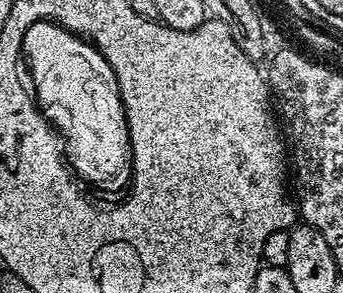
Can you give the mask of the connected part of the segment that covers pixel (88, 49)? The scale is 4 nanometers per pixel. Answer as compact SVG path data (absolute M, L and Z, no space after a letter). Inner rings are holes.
M40 20L35 22L35 26L27 26L27 34L23 34L23 42L21 43L24 63L27 65L29 73L29 83L33 90L37 106L41 110L42 116L49 121L52 131L61 135L61 140L65 143L63 155L71 169L72 175L78 181L90 184L93 188L98 188L101 192L117 192L128 189L131 181L135 176L135 165L133 162L133 147L131 146L131 138L129 137L129 123L125 117L125 104L121 101L121 91L119 90L119 82L115 70L111 70L111 62L107 62L107 58L101 53L95 45L90 44L88 40L76 36L74 32L68 32L63 26L59 26L54 20Z

